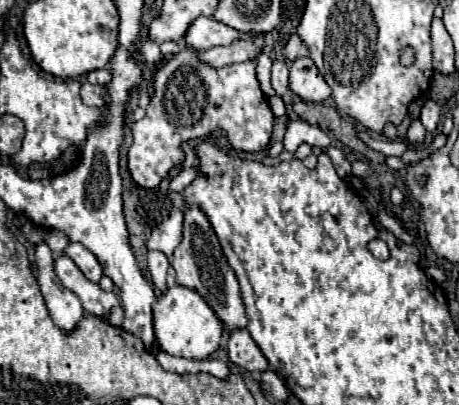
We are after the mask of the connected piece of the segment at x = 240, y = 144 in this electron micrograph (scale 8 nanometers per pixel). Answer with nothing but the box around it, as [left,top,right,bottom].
[128,47,274,187]

